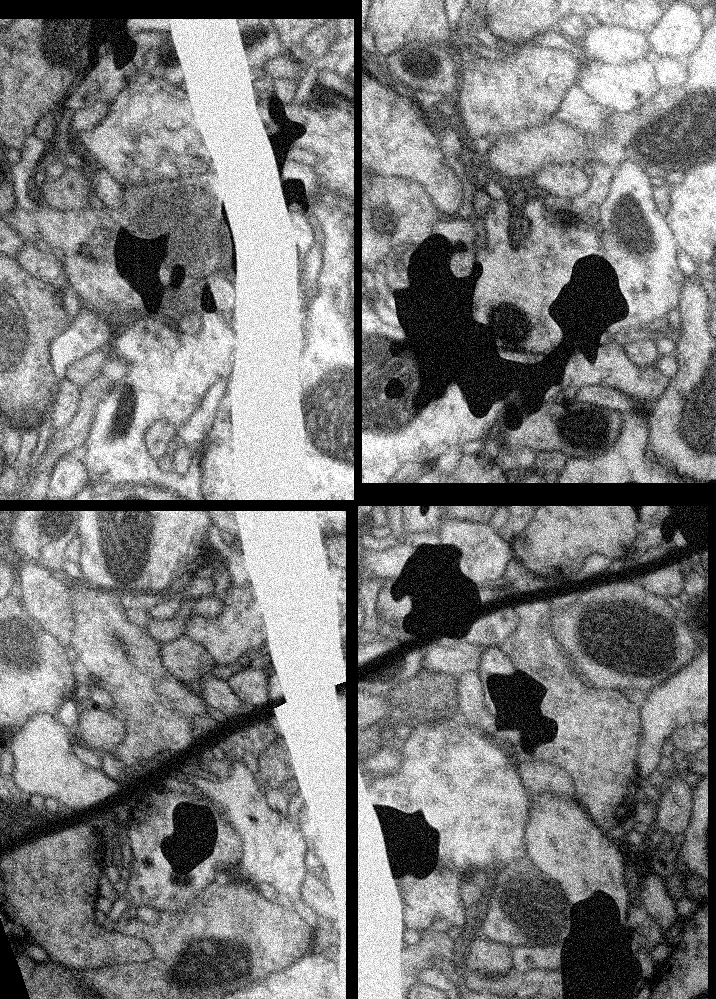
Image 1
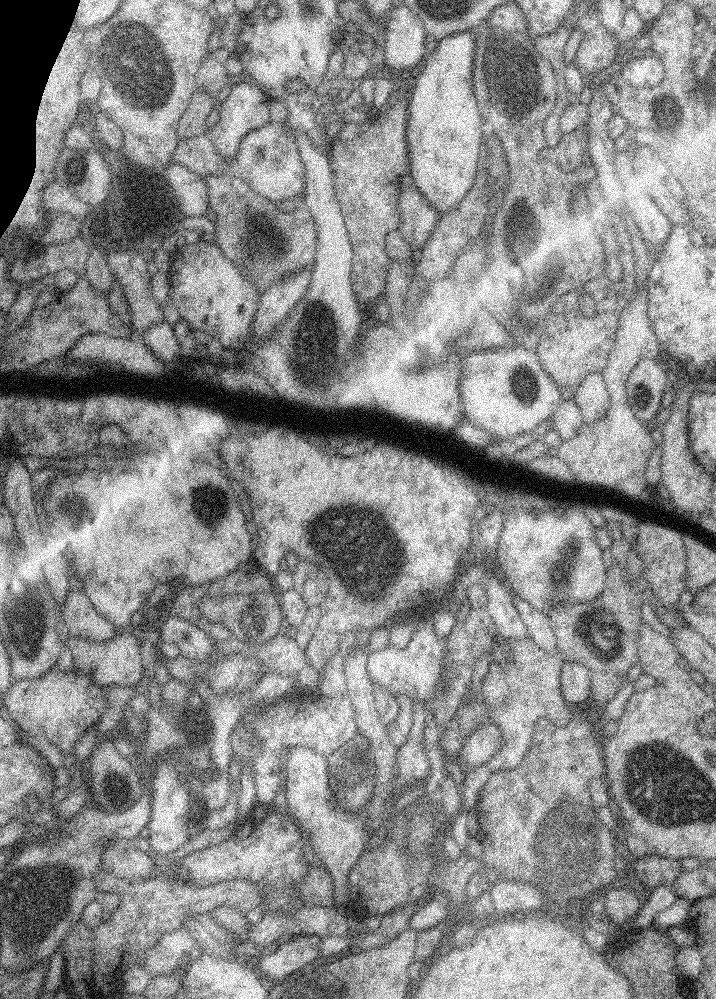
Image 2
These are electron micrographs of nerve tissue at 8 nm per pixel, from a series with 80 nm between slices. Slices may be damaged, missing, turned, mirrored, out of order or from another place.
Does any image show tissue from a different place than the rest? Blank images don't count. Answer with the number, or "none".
none

